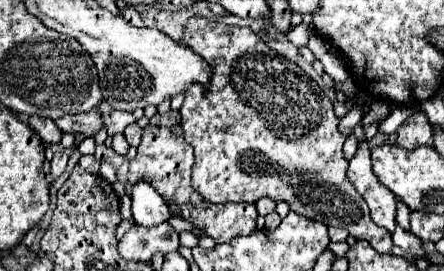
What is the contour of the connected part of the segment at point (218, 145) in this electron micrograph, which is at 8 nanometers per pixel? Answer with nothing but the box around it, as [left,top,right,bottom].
[180,16,392,254]

